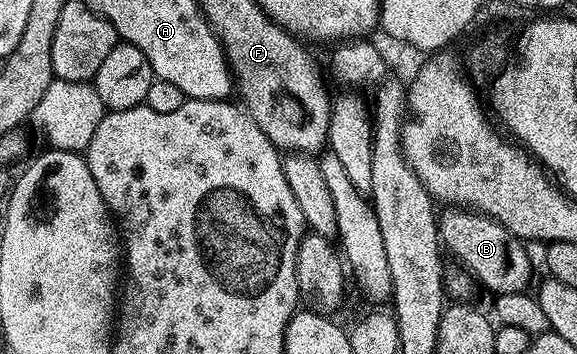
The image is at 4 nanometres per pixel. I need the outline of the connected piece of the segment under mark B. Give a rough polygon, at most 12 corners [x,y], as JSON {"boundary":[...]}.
{"boundary":[[452,205],[438,215],[449,256],[493,296],[528,291],[525,240]]}

